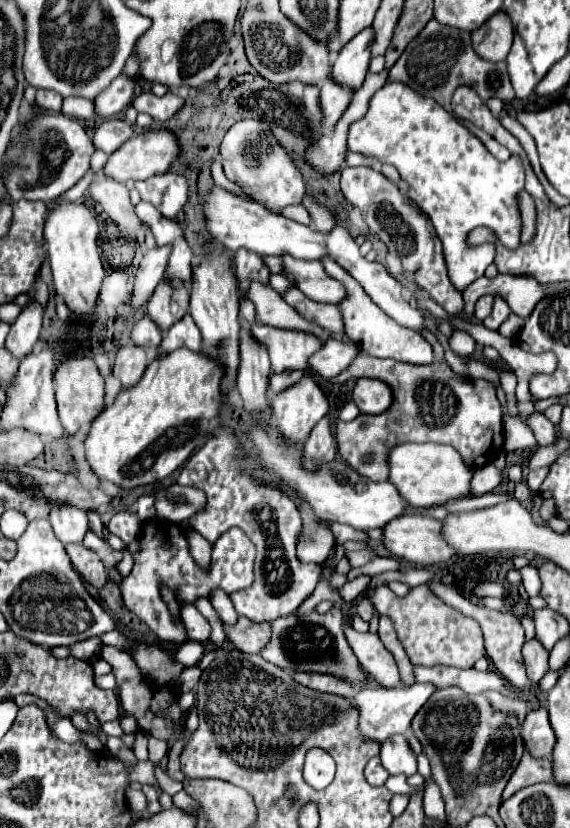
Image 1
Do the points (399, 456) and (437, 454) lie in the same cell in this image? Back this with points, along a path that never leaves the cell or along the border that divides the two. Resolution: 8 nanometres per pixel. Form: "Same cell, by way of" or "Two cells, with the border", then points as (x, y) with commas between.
Same cell, by way of (418, 456)

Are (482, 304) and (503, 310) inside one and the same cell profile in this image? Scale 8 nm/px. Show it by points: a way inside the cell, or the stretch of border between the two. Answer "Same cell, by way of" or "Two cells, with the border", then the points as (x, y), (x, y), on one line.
Two cells, with the border (482, 322), (484, 321), (484, 319), (486, 319), (486, 317), (488, 317), (488, 315), (490, 315), (491, 310), (493, 309), (495, 296)

